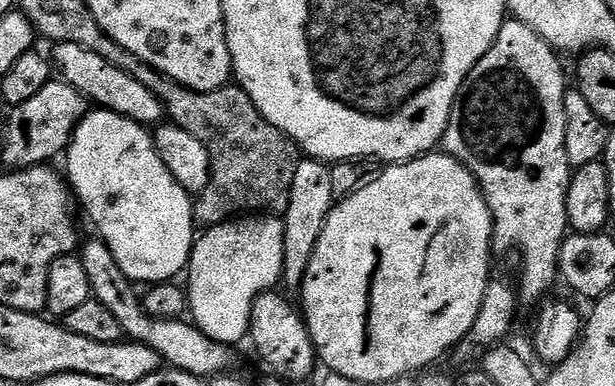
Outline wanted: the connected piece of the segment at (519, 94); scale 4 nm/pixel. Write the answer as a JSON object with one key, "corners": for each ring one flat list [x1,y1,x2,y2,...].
{"corners":[[518,21,504,22,501,33,497,37,495,44,489,49,489,53,485,53,485,57,481,57,481,61,477,61,477,65,467,74,466,81,461,85,461,89,455,98,455,104,449,117,449,125,445,129,441,144,442,150,457,161,461,161,461,165,465,165,465,169,469,169,469,173,473,173,473,177,478,181,485,201,491,210,494,246,496,248,516,247,519,250,517,295,522,302,524,299,527,303,533,302,534,299,540,298,539,300,542,300,544,298,542,295,554,285,555,279,557,283,557,280,560,278,559,254,561,253,561,245,569,234,567,226,567,190,571,184,571,176,573,174,571,162,565,153,565,125,567,124,565,97,569,90,569,80,563,75,561,65,558,64,558,59,559,56,555,48,545,42,533,29,529,29,529,25]]}

